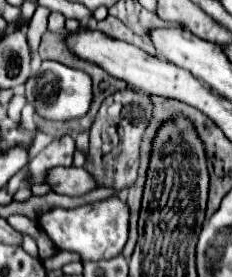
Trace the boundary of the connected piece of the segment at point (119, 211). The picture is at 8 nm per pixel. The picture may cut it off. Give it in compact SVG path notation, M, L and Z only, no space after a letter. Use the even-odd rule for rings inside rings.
M110 197L106 201L86 203L74 209L52 207L38 217L38 225L56 249L76 251L82 255L82 261L112 259L122 253L128 239L128 205L120 197Z

